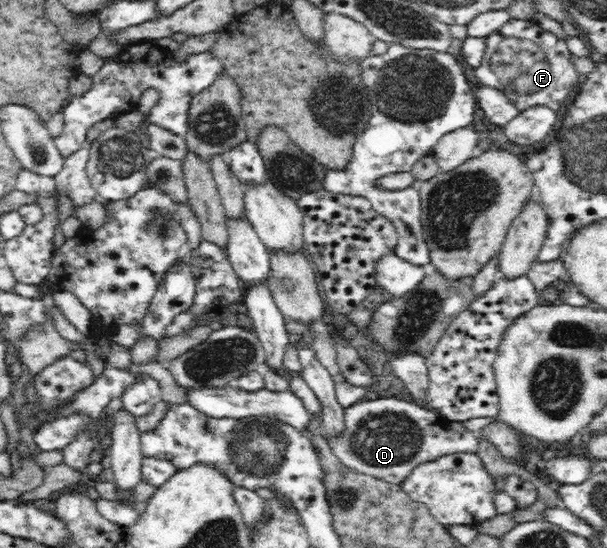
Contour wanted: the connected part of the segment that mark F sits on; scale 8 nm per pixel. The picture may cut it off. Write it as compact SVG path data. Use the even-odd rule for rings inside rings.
M513 18L484 39L483 61L474 69L474 75L483 86L501 91L519 113L538 106L547 107L560 116L567 112L585 77L575 71L566 40L544 31L532 21Z

